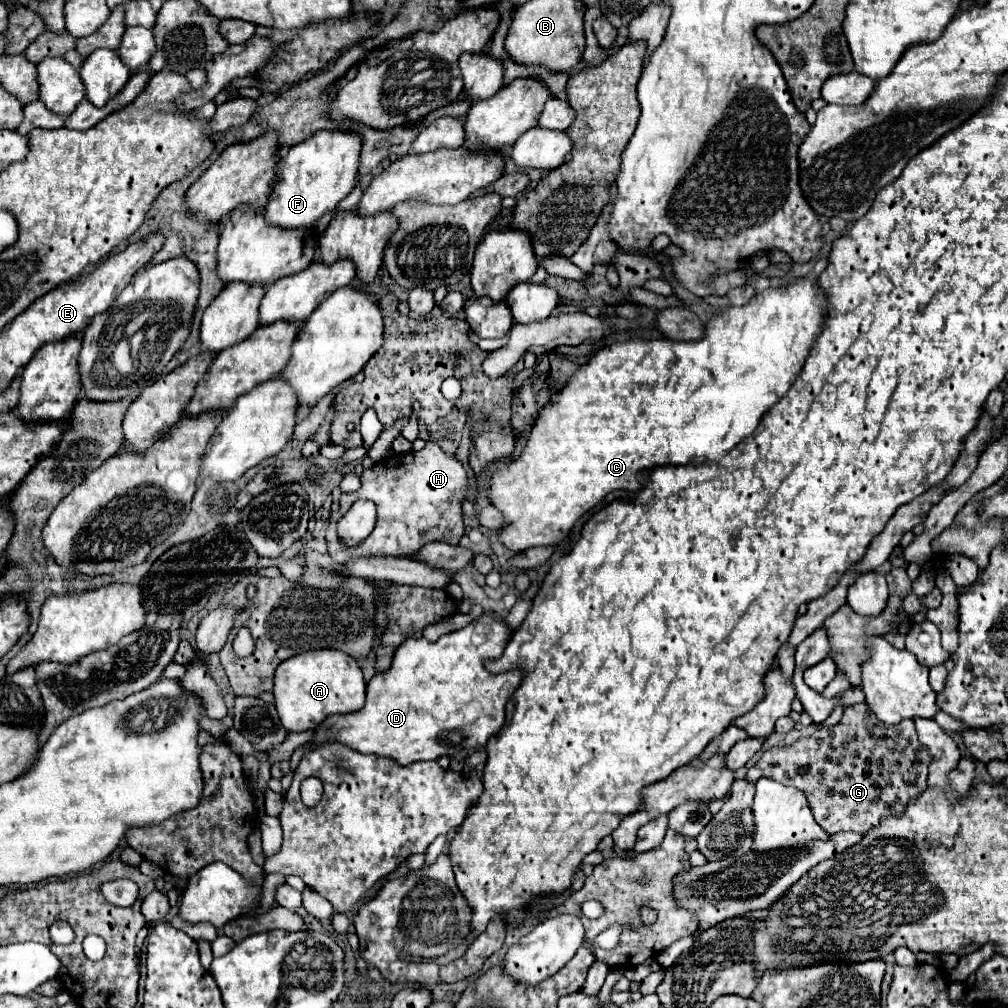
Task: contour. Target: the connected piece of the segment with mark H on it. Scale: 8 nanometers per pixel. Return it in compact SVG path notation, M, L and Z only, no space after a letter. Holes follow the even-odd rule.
M428 441L424 449L416 453L412 451L406 455L384 457L374 467L364 469L362 487L356 493L344 493L340 499L340 511L330 515L330 527L326 533L328 553L336 563L346 563L350 557L412 555L424 543L432 541L458 545L460 537L464 535L464 523L460 515L468 491L470 485L464 465L454 455L446 455L434 441ZM358 499L372 499L378 505L378 523L360 545L344 547L336 535L336 525Z

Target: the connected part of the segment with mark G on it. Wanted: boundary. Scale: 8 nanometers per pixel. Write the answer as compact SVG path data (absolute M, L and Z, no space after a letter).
M860 703L860 705L846 707L842 721L832 727L822 725L810 737L800 737L790 745L770 747L768 751L762 753L756 767L762 769L764 777L804 791L816 823L828 835L834 835L840 831L854 831L864 835L872 827L876 827L882 821L882 817L902 815L910 799L920 797L924 793L930 761L932 761L932 755L918 741L912 719L902 719L900 723L888 727L880 723L876 715L872 715L866 703Z

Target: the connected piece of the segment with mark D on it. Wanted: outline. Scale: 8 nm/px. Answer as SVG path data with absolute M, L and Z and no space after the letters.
M484 613L480 619L468 623L464 629L442 635L436 643L420 637L406 639L390 665L388 671L378 673L368 683L368 699L360 711L346 715L330 715L316 729L316 743L340 741L360 753L374 753L382 757L396 759L400 765L408 765L412 761L430 761L440 755L452 755L460 749L480 749L488 743L492 735L500 731L504 725L504 709L508 699L520 687L524 679L522 669L510 669L506 673L490 673L484 667L486 659L496 659L502 655L502 649L510 641L510 627L504 619L488 617Z

